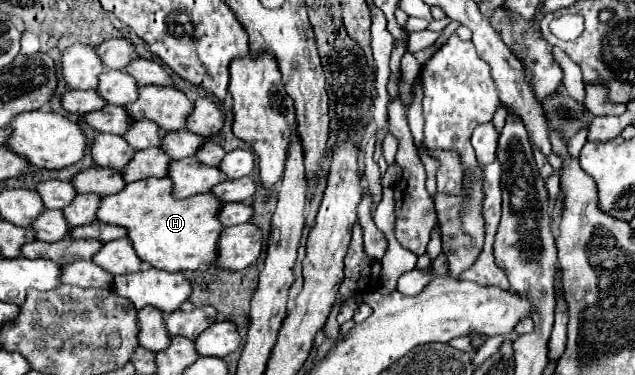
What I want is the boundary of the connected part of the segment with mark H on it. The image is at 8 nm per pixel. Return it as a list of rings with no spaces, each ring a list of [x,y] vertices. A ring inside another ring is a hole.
[[[142,179],[128,183],[124,191],[108,195],[102,199],[98,209],[98,219],[104,223],[120,225],[128,229],[128,237],[138,253],[138,257],[144,263],[150,263],[152,267],[164,269],[164,271],[196,271],[204,263],[212,263],[218,257],[218,239],[224,229],[224,225],[218,219],[218,211],[222,207],[222,201],[216,195],[194,195],[188,199],[176,199],[172,195],[172,179]]]

